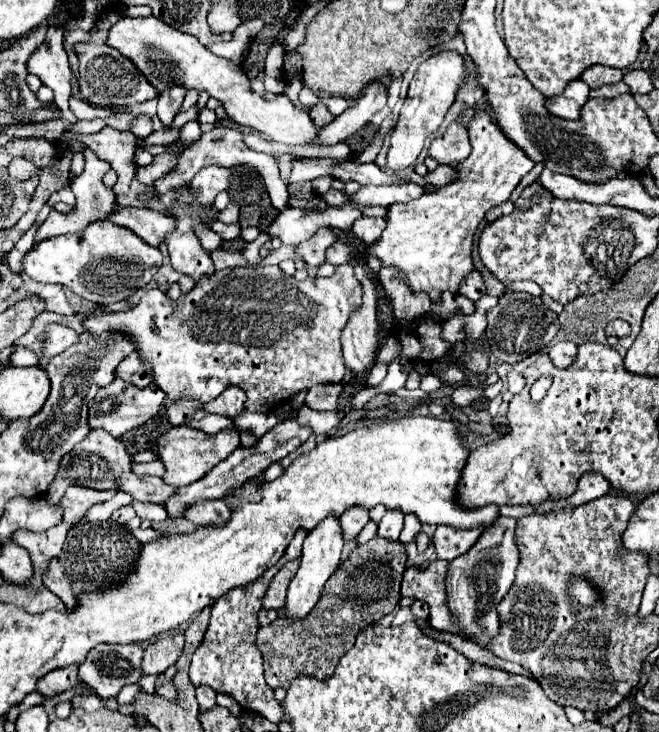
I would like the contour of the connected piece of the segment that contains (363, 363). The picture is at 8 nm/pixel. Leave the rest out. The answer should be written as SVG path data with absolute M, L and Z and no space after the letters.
M361 264L355 266L355 276L363 284L363 304L349 320L349 326L343 330L341 344L347 368L353 372L353 376L361 378L375 364L375 350L379 346L377 342L379 322L377 322L375 284L371 282Z

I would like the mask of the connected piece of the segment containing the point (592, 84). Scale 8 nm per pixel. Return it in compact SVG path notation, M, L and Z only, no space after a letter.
M595 66L595 68L587 68L587 72L583 72L581 80L591 88L597 90L605 84L615 84L623 78L623 72L619 68L611 68L611 66Z

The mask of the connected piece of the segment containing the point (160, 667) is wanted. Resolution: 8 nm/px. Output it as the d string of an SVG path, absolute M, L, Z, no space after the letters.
M183 634L159 636L153 644L145 648L143 674L161 674L177 662L183 652Z

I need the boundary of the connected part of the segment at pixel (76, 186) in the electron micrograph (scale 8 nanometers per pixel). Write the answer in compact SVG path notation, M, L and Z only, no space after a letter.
M89 148L83 150L83 158L85 158L85 170L83 170L83 174L71 180L71 190L73 190L75 200L77 200L73 212L69 212L69 214L59 214L57 210L53 210L53 212L49 214L49 218L47 218L47 220L41 224L41 228L37 230L35 244L39 244L41 240L59 236L59 234L79 232L79 230L83 230L85 226L89 226L89 224L93 224L93 222L97 222L97 220L107 220L107 218L113 214L113 210L115 210L115 206L117 206L115 192L113 192L111 188L107 188L107 186L103 184L103 180L101 180L101 178L103 178L103 166L107 166L107 162L99 160L99 158L95 156L95 152L89 150Z

